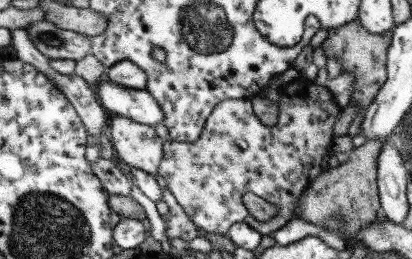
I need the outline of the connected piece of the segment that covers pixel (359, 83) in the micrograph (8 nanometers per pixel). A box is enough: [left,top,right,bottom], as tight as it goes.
[321,18,392,137]

